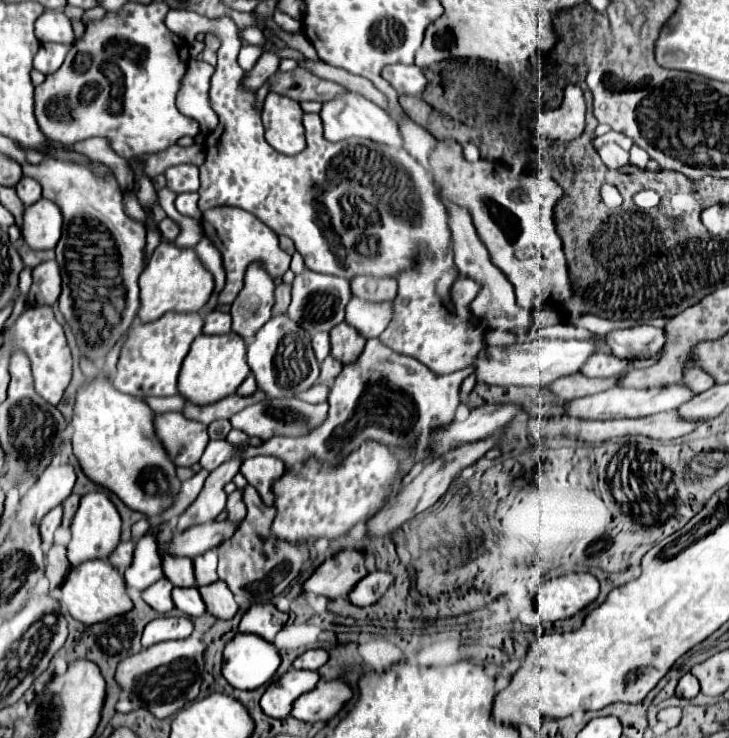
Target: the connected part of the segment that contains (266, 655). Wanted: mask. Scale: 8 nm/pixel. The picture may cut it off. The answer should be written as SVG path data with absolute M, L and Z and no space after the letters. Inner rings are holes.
M237 632L223 648L223 676L239 690L255 690L267 684L279 664L277 648L259 636Z

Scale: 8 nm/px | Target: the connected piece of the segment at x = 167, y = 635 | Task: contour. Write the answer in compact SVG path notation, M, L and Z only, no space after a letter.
M157 618L149 622L143 630L143 648L149 648L165 640L189 638L193 632L193 622L189 618Z

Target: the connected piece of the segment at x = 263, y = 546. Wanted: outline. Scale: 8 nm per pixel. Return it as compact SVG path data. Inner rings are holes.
M253 486L243 488L243 500L247 504L247 516L239 524L235 536L215 548L219 556L219 578L227 582L229 590L251 604L269 602L279 596L299 574L303 562L309 558L307 544L285 544L285 540L273 540L271 522L277 512L261 502L261 496Z

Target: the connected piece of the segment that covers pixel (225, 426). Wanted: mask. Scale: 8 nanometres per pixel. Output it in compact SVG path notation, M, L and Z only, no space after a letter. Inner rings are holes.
M215 420L213 424L209 424L209 438L213 438L213 440L227 438L229 430L231 430L229 420Z

